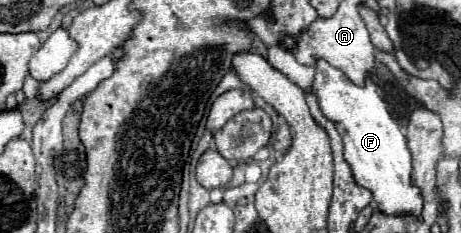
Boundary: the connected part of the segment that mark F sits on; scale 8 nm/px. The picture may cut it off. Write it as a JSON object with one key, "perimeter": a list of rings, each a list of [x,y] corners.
{"perimeter":[[[317,60],[315,80],[311,86],[313,96],[319,100],[319,108],[327,120],[331,120],[343,138],[345,160],[349,162],[357,184],[373,192],[373,200],[379,212],[385,214],[413,214],[421,216],[423,200],[419,188],[411,184],[411,152],[399,124],[391,118],[385,100],[379,94],[373,76],[365,78],[363,86],[353,84],[341,70],[333,68],[325,60]]]}

